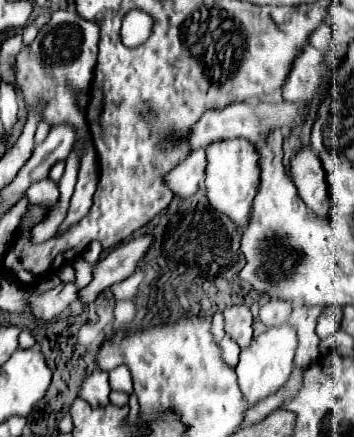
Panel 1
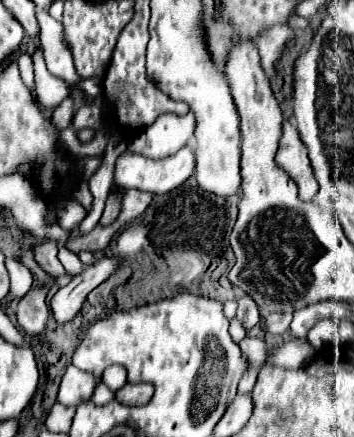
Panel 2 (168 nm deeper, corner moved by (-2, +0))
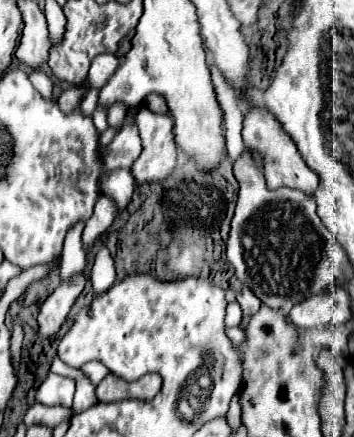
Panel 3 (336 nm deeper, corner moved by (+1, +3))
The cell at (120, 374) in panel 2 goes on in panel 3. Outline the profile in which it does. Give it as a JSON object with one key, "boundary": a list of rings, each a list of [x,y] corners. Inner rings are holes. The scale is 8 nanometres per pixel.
{"boundary":[[[90,361],[90,363],[86,363],[86,365],[82,367],[82,371],[90,377],[90,381],[92,381],[94,385],[98,385],[106,375],[110,375],[110,369],[108,369],[106,365],[102,365],[100,361]]]}

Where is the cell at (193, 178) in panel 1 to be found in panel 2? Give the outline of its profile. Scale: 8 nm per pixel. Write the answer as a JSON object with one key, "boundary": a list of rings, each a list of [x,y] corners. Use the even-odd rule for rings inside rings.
{"boundary":[[[187,144],[179,152],[167,156],[163,160],[151,160],[151,158],[143,158],[143,156],[131,156],[129,152],[121,154],[117,158],[117,166],[115,166],[115,182],[121,188],[125,188],[125,190],[137,188],[137,190],[147,190],[151,194],[167,194],[173,188],[179,188],[193,172],[195,172],[193,146]]]}

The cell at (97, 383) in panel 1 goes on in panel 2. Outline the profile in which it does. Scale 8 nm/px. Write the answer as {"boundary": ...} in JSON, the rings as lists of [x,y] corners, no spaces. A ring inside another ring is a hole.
{"boundary":[[[69,366],[61,378],[59,392],[57,392],[57,402],[63,406],[77,406],[81,402],[87,402],[93,394],[97,378],[89,372],[83,372],[75,366]]]}

